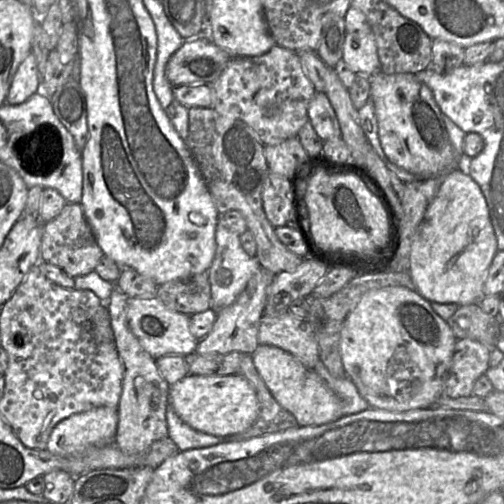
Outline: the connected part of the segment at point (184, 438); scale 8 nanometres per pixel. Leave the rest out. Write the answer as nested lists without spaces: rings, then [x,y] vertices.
[[[171,405],[167,409],[166,420],[168,436],[175,442],[179,451],[206,448],[223,443],[221,437],[197,431],[186,424]]]

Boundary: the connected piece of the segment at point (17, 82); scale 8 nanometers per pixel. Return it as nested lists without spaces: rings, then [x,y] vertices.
[[[30,52],[16,71],[6,97],[6,103],[18,105],[25,102],[37,92],[40,82],[36,58]]]

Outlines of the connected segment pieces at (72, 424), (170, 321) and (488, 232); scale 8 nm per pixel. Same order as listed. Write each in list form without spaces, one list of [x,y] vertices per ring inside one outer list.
[[[98,407],[74,414],[56,425],[47,443],[49,452],[77,456],[94,446],[115,443],[118,408]]]
[[[129,298],[127,301],[127,318],[133,334],[143,349],[154,359],[165,355],[192,356],[196,352],[199,340],[190,332],[191,317],[167,308],[158,298]]]
[[[465,166],[447,172],[411,245],[409,274],[416,291],[429,302],[458,306],[479,303],[497,251],[497,239],[480,186],[467,174]]]

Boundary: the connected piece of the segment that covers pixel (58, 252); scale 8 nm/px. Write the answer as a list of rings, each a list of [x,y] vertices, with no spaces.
[[[67,203],[57,217],[43,224],[40,260],[58,266],[69,276],[76,278],[94,271],[103,255],[80,203]]]

